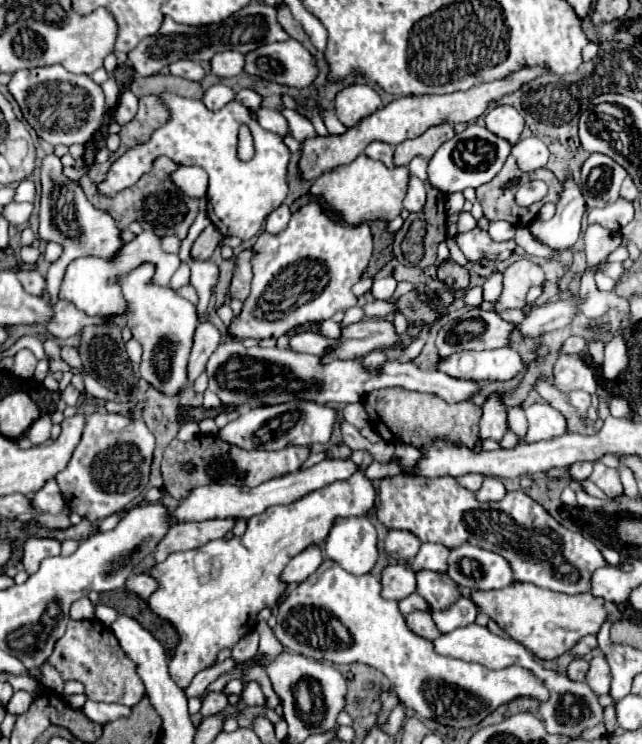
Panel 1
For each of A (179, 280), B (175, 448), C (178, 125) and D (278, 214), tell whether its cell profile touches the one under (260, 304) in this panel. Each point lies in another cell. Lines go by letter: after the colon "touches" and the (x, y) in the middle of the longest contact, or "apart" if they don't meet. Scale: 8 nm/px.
A: apart
B: apart
C: touches (257, 235)
D: touches (281, 231)

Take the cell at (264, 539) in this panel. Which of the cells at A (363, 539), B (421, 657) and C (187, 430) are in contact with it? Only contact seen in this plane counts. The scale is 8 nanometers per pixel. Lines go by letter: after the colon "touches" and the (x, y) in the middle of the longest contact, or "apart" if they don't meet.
A: touches (341, 516)
B: touches (280, 599)
C: apart

